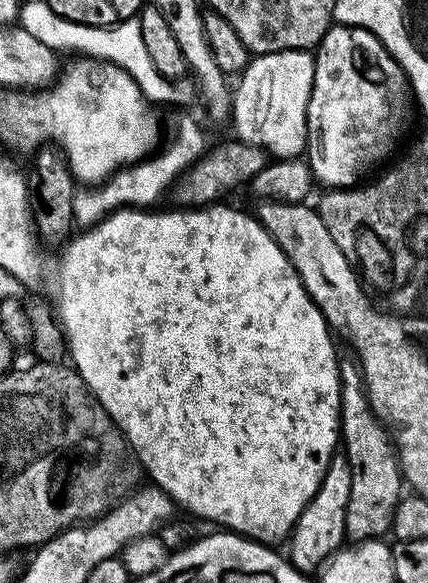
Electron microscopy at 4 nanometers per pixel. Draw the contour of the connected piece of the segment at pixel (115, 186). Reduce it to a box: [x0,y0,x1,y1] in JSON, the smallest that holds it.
[72,116,207,230]

